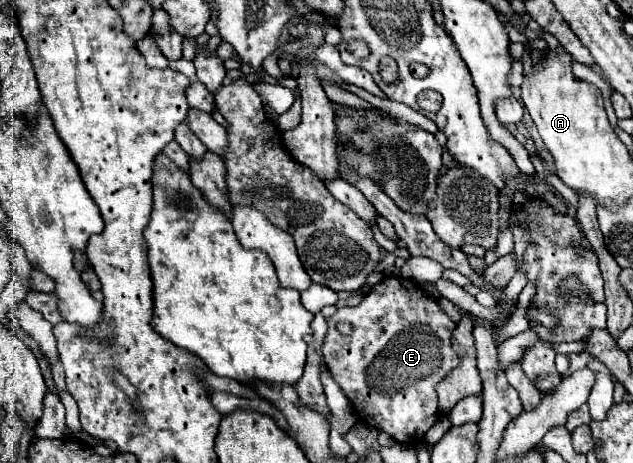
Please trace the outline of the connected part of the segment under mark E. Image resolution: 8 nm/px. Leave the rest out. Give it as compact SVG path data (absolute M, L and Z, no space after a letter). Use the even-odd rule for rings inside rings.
M385 276L369 290L369 294L365 294L359 306L339 308L331 318L327 318L327 326L329 330L323 344L327 368L331 370L331 374L335 374L339 386L343 386L343 392L351 400L361 422L391 434L403 446L423 444L427 430L441 418L435 386L461 362L461 356L451 346L451 336L457 328L457 322L453 322L443 312L437 300L425 296L425 292L411 280L403 276ZM339 320L351 322L353 334L341 336L339 332L335 332L335 324Z

